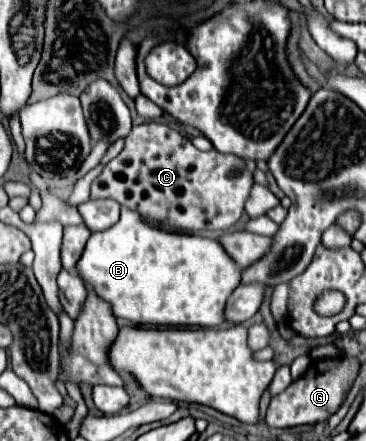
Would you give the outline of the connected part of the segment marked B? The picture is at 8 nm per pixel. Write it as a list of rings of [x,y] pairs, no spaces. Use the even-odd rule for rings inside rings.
[[[122,209],[120,221],[110,229],[90,235],[86,249],[76,263],[76,269],[94,293],[110,303],[116,319],[126,319],[130,325],[168,325],[168,327],[218,327],[224,323],[222,311],[228,295],[240,285],[240,267],[220,249],[220,243],[208,237],[168,233],[150,227],[138,213]]]

